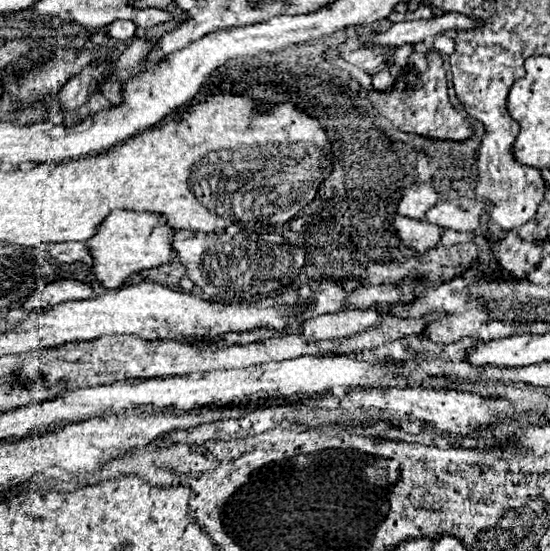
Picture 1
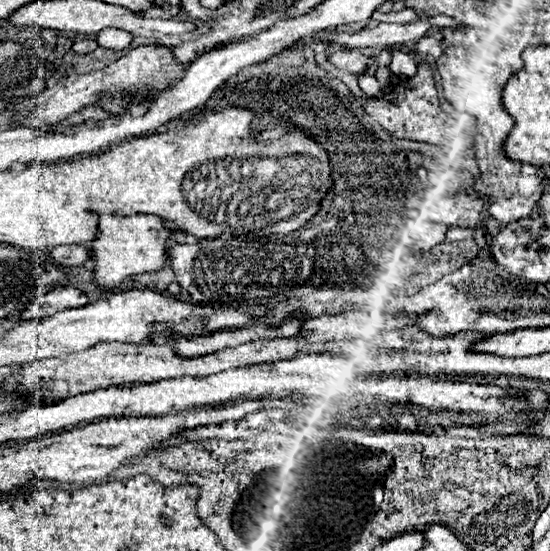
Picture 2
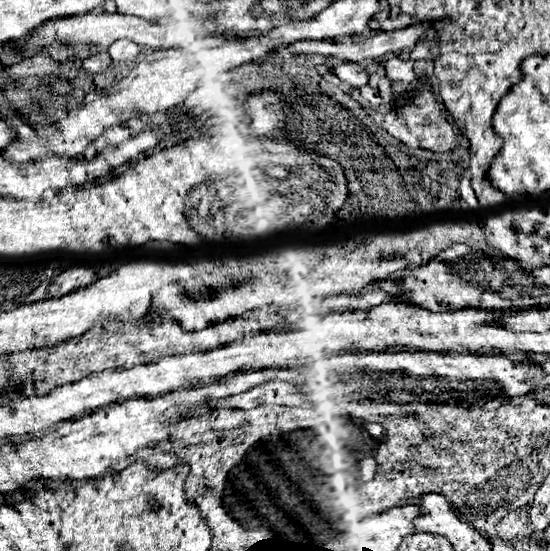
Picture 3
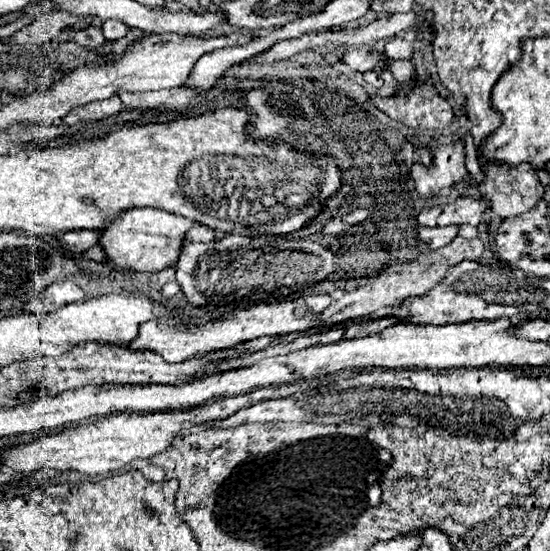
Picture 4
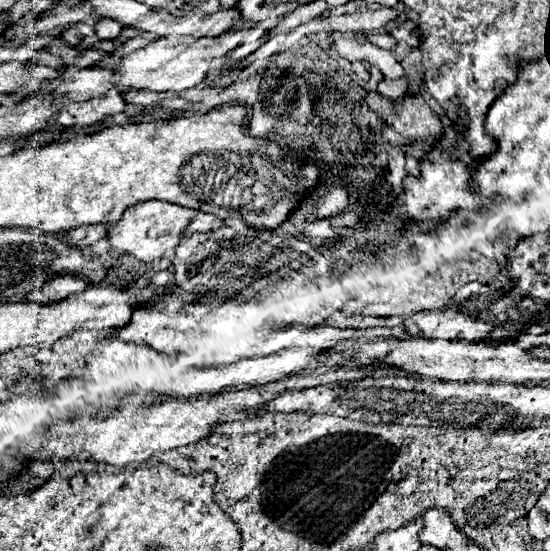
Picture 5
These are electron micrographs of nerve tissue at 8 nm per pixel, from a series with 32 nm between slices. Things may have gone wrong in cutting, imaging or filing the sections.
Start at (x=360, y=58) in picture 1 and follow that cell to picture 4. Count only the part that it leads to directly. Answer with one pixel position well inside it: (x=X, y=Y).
(x=362, y=60)

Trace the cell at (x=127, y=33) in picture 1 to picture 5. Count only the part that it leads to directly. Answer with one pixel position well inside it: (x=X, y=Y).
(x=108, y=30)

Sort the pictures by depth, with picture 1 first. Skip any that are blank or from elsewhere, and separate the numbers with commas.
1, 2, 3, 4, 5

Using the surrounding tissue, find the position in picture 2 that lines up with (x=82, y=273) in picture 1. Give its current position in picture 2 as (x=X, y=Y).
(x=79, y=278)

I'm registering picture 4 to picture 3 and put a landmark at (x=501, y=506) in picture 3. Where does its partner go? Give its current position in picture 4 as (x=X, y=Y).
(x=501, y=547)

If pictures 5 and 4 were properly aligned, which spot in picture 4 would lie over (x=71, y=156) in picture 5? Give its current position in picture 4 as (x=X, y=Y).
(x=72, y=155)

